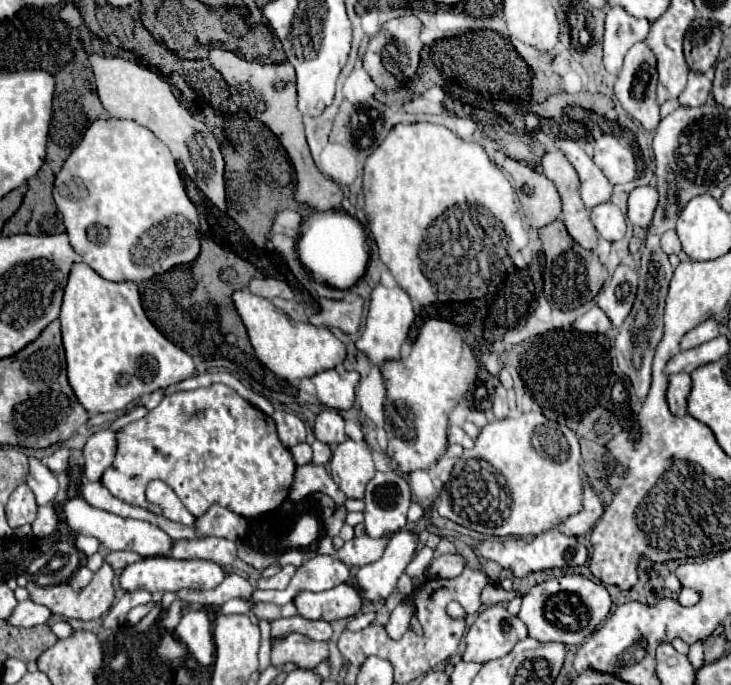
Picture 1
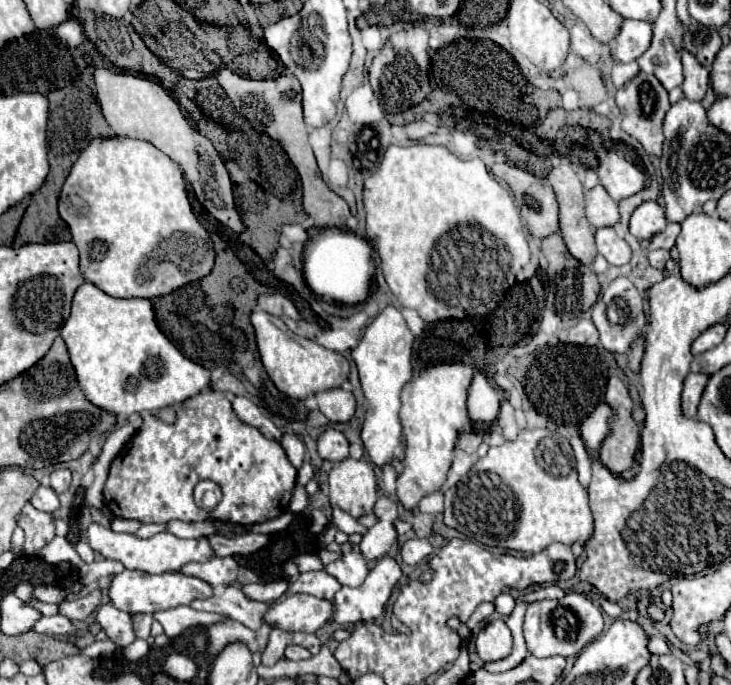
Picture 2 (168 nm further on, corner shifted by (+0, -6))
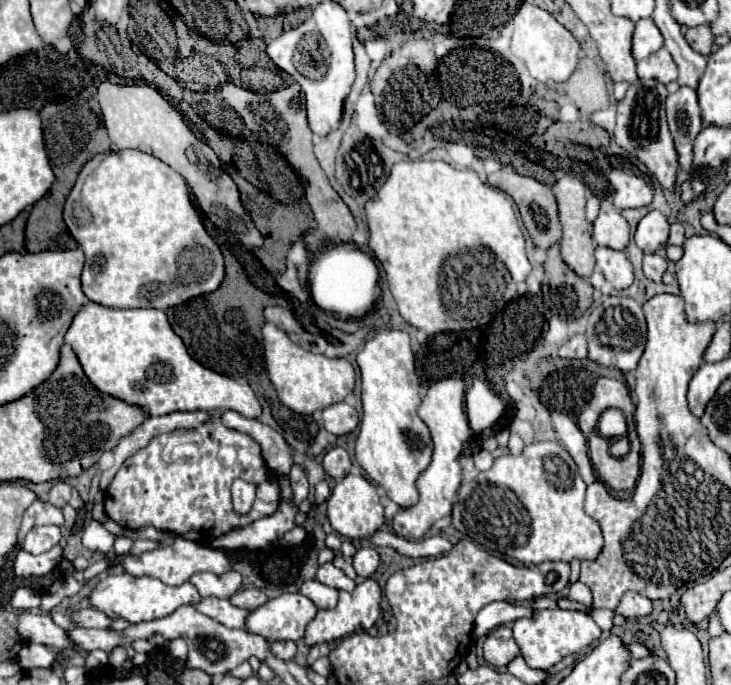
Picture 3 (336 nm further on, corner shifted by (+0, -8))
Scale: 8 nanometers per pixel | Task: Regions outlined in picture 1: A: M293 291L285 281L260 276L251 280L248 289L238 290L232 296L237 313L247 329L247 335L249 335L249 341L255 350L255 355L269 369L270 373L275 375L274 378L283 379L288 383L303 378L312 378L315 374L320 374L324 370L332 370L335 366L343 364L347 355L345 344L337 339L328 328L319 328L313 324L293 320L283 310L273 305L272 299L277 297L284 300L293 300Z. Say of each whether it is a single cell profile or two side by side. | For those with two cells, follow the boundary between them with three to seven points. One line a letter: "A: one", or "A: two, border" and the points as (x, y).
A: two, border (248, 288), (252, 293), (271, 300)

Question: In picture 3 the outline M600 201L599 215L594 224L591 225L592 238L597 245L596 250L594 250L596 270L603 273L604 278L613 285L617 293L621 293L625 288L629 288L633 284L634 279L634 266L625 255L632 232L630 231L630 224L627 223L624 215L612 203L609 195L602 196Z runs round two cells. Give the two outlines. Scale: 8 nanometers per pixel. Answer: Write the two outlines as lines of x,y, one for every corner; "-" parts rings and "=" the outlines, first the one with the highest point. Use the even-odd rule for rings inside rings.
609,195
600,199
601,209
591,225
592,238
597,246
625,251
632,236
630,224
612,203
=
597,246
594,256
596,270
603,273
604,278
613,285
617,293
633,284
634,266
625,255
625,251

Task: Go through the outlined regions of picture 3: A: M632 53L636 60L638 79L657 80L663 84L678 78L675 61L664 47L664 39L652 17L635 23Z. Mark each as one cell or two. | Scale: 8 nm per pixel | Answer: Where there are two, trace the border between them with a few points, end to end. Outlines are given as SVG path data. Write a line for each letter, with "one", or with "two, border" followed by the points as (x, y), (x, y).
A: two, border (663, 47), (649, 55), (636, 61)

